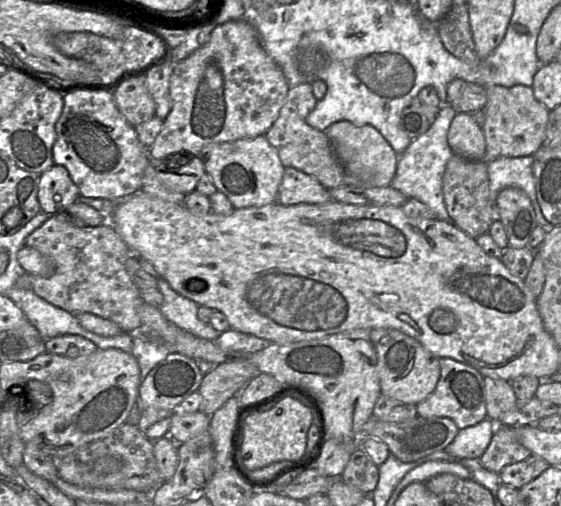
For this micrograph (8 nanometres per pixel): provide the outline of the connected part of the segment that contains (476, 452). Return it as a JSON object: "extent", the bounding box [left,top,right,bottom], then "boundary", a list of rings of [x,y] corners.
{"extent":[444,418,496,459],"boundary":[[[486,418],[476,425],[460,429],[444,450],[457,459],[479,459],[488,447],[495,428],[496,422]]]}

